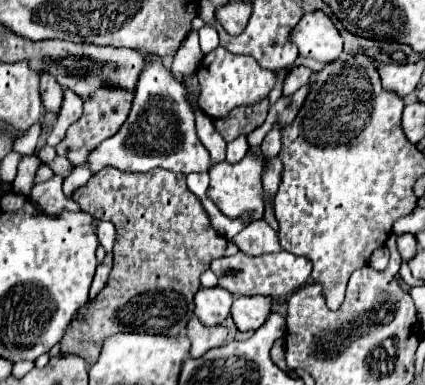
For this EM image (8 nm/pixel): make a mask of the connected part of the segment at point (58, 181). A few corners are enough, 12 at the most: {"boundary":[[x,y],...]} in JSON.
{"boundary":[[54,174],[34,188],[34,202],[46,214],[78,210]]}

